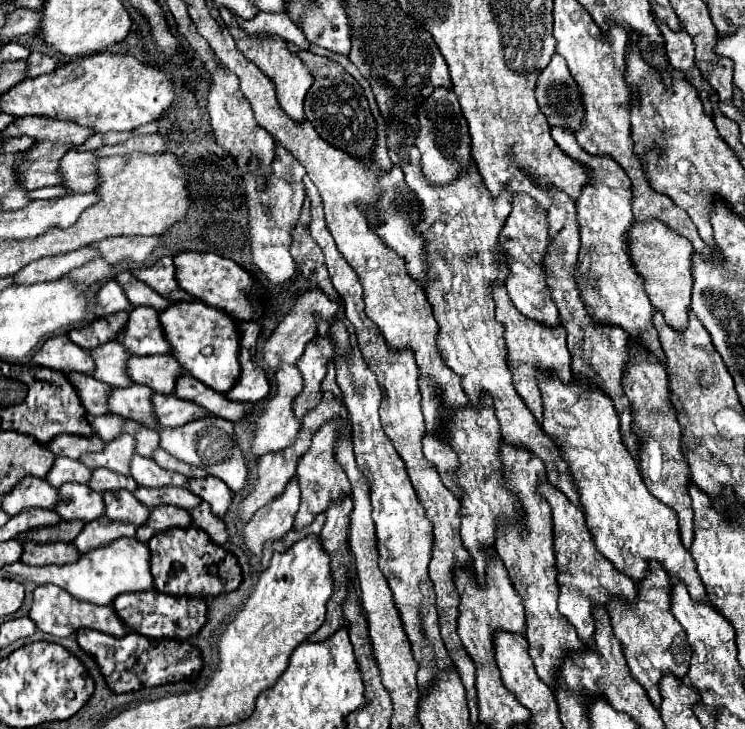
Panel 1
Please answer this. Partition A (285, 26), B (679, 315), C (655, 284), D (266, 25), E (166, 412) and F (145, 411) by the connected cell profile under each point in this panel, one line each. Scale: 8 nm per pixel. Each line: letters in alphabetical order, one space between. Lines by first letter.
A D
B C
E
F

